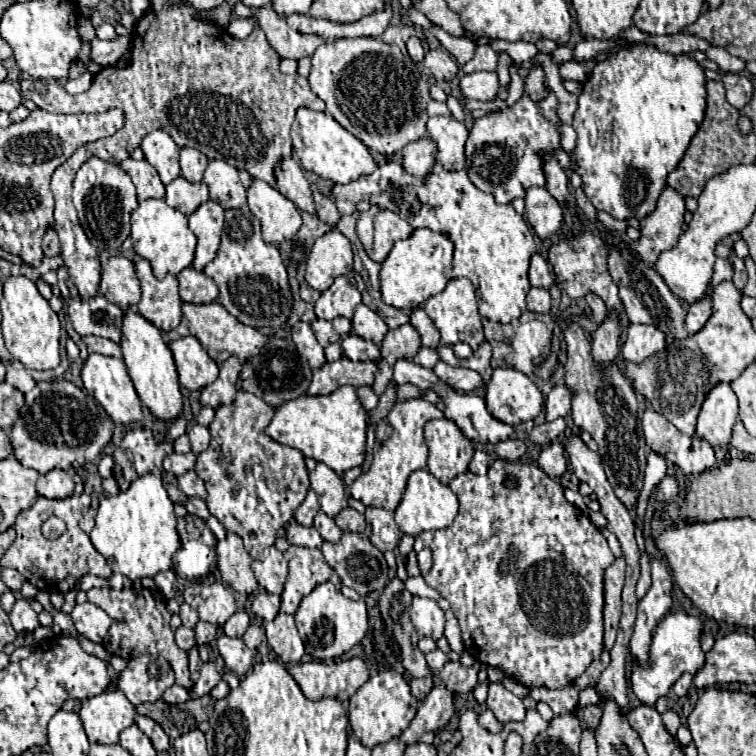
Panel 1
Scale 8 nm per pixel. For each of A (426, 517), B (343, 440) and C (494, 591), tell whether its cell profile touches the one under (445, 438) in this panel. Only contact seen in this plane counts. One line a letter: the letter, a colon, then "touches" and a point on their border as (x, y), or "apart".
A: touches (436, 478)
B: apart
C: touches (456, 476)

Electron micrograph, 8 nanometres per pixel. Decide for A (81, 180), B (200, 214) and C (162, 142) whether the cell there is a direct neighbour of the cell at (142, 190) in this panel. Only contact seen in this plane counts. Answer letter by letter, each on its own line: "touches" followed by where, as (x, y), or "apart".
A: touches (131, 181)
B: apart
C: touches (155, 170)

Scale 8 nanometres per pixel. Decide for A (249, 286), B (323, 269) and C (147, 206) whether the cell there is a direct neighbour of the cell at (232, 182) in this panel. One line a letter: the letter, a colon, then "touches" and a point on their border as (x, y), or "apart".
A: touches (235, 208)
B: apart
C: apart

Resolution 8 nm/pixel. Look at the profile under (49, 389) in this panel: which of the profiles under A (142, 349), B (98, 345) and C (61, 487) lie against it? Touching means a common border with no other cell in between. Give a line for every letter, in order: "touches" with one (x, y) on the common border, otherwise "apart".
A: apart
B: apart
C: touches (56, 468)

